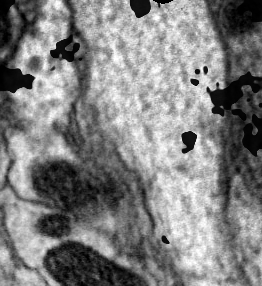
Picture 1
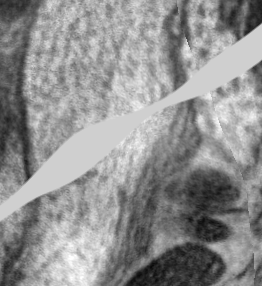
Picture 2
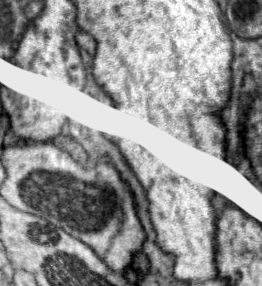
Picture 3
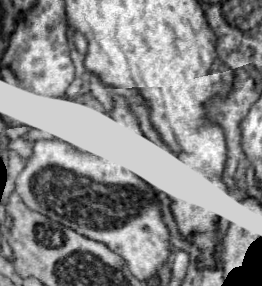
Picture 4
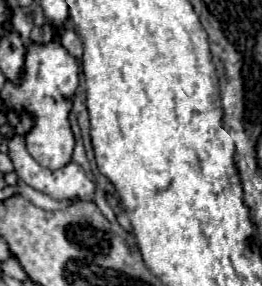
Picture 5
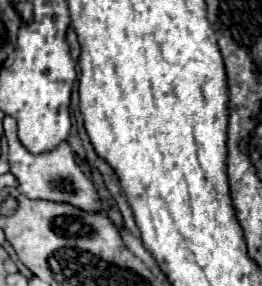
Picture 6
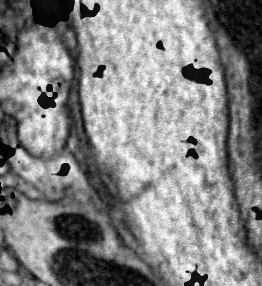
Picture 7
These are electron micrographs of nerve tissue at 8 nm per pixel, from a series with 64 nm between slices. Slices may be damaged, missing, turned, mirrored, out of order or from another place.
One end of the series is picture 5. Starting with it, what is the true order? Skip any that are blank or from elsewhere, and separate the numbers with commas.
5, 7, 6, 2, 1, 3, 4

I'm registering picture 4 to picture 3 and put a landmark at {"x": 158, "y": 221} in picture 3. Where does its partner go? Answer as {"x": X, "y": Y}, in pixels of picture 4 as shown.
{"x": 172, "y": 220}

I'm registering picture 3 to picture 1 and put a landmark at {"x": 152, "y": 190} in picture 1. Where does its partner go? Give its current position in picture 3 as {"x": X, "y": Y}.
{"x": 146, "y": 202}

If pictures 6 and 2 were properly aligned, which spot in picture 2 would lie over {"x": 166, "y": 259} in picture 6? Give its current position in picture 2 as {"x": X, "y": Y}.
{"x": 105, "y": 270}

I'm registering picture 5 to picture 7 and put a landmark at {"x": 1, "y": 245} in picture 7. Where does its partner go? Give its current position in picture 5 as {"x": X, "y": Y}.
{"x": 8, "y": 253}

